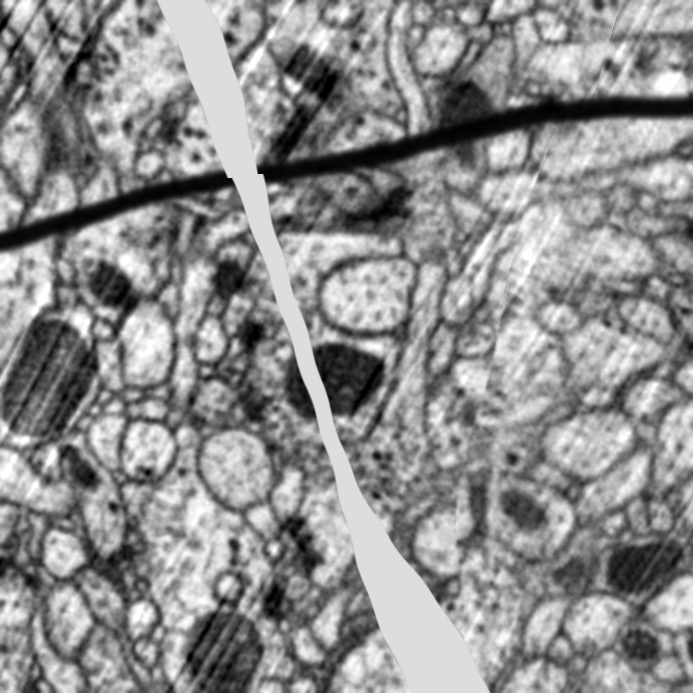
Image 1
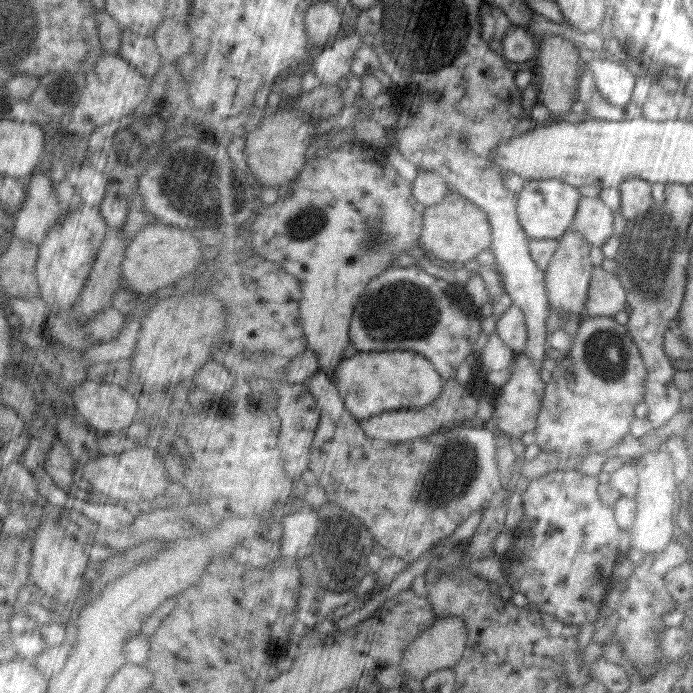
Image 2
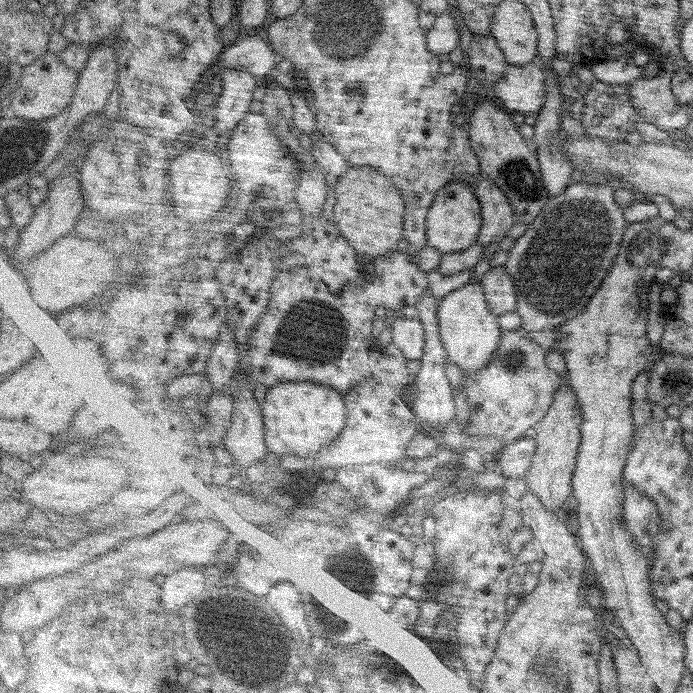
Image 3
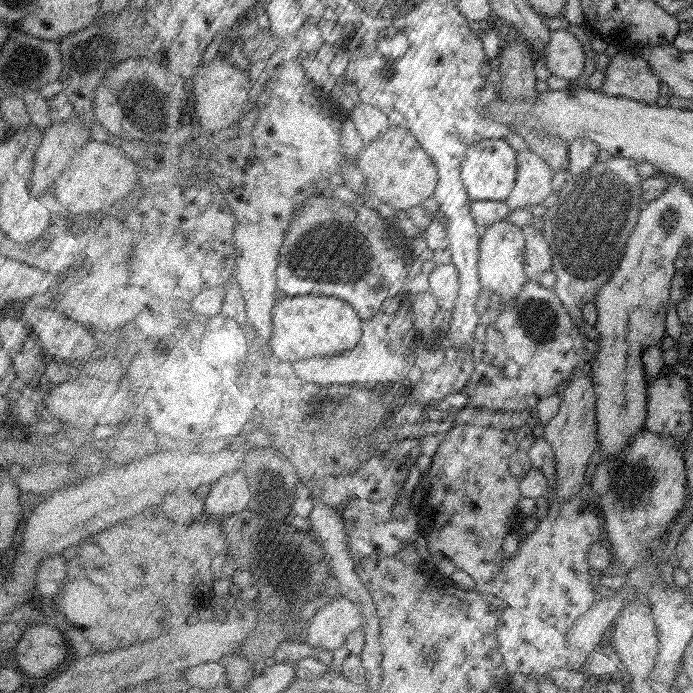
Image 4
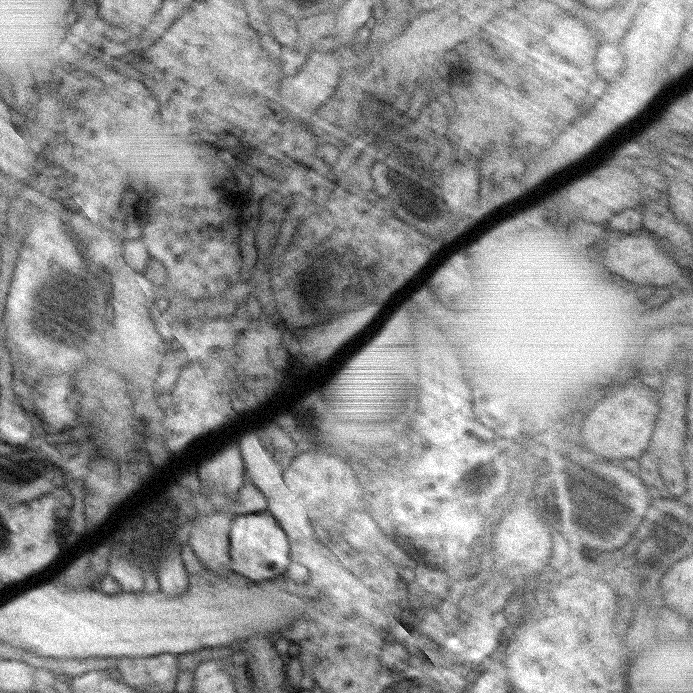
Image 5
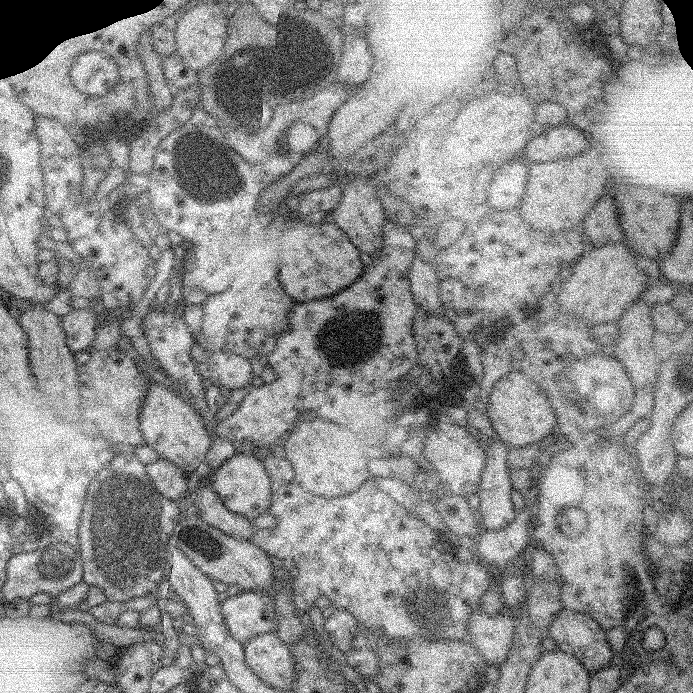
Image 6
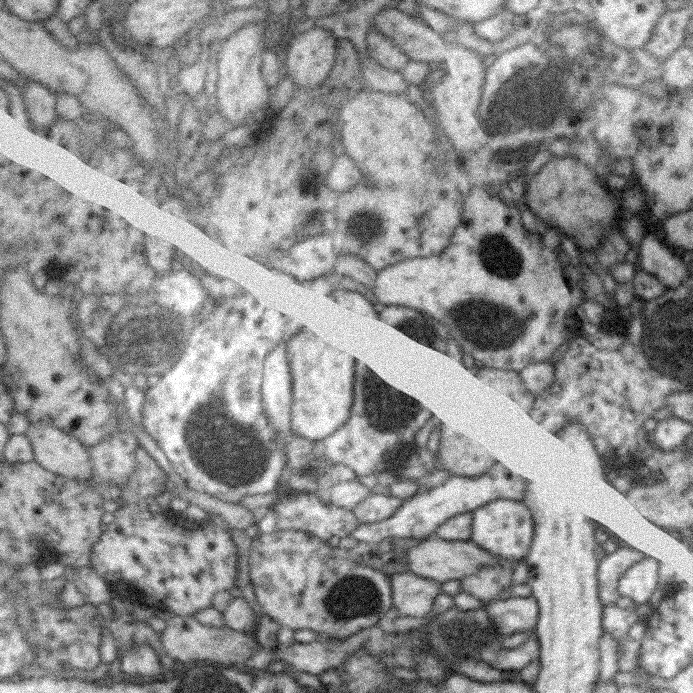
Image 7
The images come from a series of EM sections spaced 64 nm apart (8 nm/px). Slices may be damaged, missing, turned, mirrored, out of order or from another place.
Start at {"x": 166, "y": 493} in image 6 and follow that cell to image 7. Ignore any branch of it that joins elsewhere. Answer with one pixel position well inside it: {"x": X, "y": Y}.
{"x": 412, "y": 597}

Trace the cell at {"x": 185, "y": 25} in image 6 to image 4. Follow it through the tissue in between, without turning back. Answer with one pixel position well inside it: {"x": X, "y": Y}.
{"x": 331, "y": 627}

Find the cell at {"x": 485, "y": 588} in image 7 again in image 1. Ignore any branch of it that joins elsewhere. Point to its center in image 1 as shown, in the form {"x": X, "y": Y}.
{"x": 101, "y": 434}

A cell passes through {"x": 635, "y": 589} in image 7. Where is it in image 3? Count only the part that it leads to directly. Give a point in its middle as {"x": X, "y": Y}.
{"x": 524, "y": 87}

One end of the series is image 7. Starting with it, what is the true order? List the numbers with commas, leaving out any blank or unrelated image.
7, 2, 5, 4, 1, 3, 6

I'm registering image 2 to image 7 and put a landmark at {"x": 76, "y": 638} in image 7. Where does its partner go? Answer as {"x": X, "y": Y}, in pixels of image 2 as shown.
{"x": 654, "y": 650}

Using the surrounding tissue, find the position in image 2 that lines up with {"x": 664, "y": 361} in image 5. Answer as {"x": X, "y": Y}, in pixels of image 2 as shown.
{"x": 104, "y": 313}

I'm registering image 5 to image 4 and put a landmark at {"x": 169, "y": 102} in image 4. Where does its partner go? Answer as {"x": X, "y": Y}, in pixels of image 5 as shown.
{"x": 571, "y": 513}

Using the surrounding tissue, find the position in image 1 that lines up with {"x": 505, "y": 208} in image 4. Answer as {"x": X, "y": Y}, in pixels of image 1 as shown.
{"x": 135, "y": 411}

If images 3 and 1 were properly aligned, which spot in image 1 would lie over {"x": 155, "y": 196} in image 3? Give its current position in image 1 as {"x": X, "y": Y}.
{"x": 496, "y": 500}

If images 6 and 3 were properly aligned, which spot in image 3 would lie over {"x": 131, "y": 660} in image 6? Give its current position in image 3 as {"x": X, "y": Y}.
{"x": 619, "y": 129}

